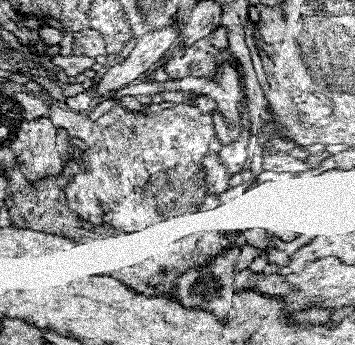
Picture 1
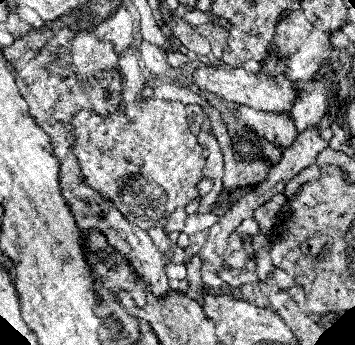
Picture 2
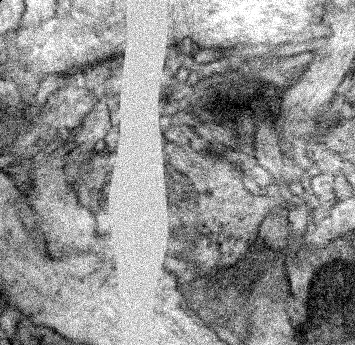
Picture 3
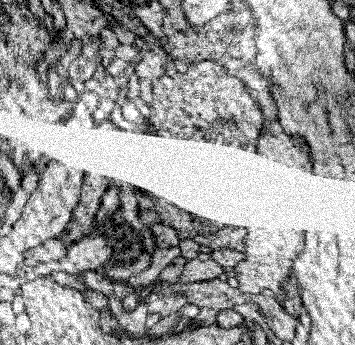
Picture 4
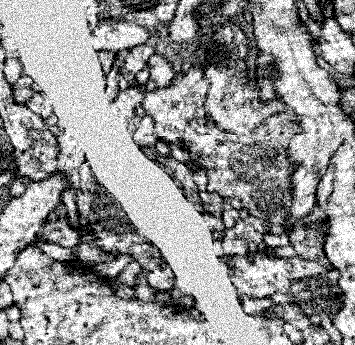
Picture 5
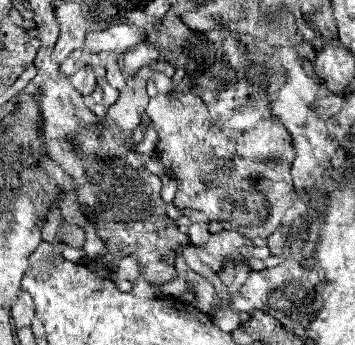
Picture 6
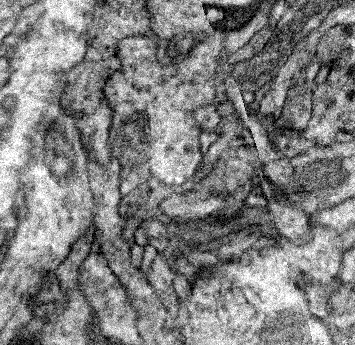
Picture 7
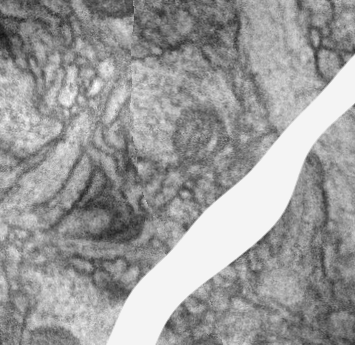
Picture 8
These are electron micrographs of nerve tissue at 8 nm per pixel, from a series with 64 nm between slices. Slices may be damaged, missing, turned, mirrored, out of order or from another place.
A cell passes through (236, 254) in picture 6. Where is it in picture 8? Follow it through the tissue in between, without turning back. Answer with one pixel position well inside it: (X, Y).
(186, 212)

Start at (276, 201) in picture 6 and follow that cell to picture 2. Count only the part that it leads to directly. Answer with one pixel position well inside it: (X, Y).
(141, 162)

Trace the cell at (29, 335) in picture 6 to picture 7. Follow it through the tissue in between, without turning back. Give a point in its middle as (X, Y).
(352, 261)

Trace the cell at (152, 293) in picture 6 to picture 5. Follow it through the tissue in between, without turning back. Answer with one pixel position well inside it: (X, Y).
(144, 292)

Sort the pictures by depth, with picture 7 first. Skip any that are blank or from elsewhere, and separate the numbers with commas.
7, 1, 2, 8, 4, 3, 5, 6

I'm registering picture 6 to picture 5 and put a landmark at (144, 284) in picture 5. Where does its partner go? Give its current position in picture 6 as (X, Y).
(141, 274)

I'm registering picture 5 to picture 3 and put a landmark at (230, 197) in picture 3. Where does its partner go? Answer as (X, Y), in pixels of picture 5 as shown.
(172, 130)

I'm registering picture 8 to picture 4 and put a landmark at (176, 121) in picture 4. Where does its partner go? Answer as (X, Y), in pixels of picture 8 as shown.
(147, 110)

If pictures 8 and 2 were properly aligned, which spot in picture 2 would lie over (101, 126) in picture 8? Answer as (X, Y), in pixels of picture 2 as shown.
(198, 95)

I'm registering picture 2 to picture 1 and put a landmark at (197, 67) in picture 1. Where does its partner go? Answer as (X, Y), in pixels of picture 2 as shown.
(243, 147)

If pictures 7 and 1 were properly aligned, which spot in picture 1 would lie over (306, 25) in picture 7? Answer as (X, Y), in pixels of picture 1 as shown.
(14, 47)

